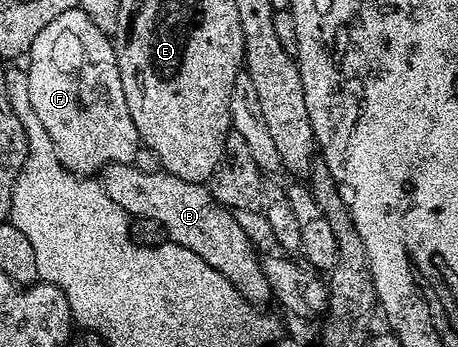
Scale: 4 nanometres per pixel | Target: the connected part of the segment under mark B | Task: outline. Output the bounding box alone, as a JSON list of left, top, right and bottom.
[102,163,273,303]

